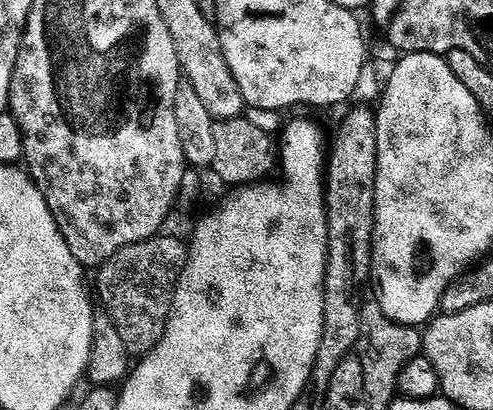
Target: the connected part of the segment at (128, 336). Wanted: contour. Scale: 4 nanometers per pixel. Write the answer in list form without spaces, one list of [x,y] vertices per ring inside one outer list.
[[[168,235],[152,236],[146,242],[138,242],[134,246],[126,246],[118,250],[118,254],[111,256],[105,264],[99,265],[95,273],[97,276],[96,284],[94,280],[94,288],[98,293],[99,303],[100,300],[104,303],[101,304],[103,311],[108,312],[114,326],[118,328],[119,337],[122,338],[123,345],[126,346],[129,357],[132,358],[143,358],[150,350],[154,350],[154,346],[158,346],[166,330],[166,322],[170,318],[170,306],[174,302],[180,275],[188,261],[187,243],[183,239],[180,241],[176,236]]]

